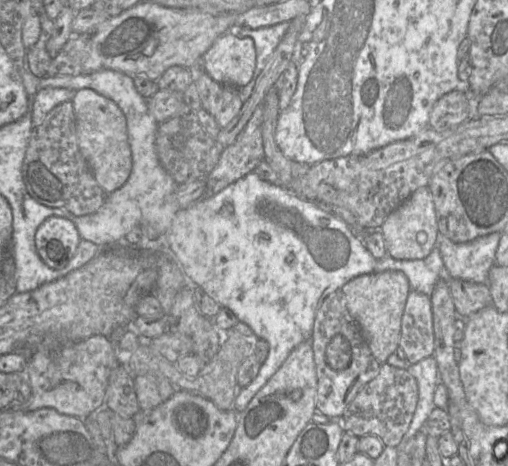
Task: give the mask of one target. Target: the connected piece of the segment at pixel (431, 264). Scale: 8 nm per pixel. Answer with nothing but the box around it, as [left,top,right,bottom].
[39,69,450,412]

